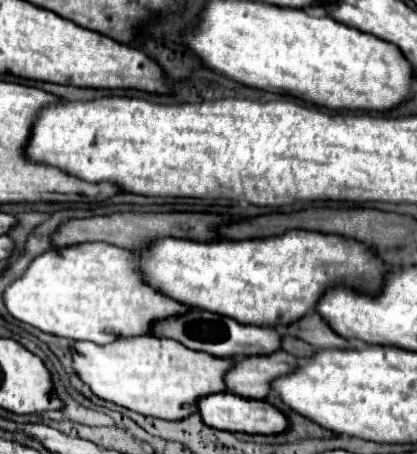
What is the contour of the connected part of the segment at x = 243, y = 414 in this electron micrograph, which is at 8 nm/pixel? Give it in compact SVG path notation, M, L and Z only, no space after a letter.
M213 393L213 395L199 397L197 409L199 409L199 415L201 415L205 425L215 427L215 429L223 429L223 431L271 435L271 433L281 433L287 429L285 415L261 399L245 399L245 397L231 395L231 393Z

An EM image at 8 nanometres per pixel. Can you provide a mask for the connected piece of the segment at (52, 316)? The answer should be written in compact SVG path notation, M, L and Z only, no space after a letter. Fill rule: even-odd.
M81 243L37 255L23 271L23 275L3 291L3 303L15 319L29 323L43 333L67 337L73 341L83 339L97 345L105 345L117 337L147 335L149 321L153 321L153 317L169 317L169 313L181 313L181 309L189 309L145 285L133 265L133 253L109 243Z

